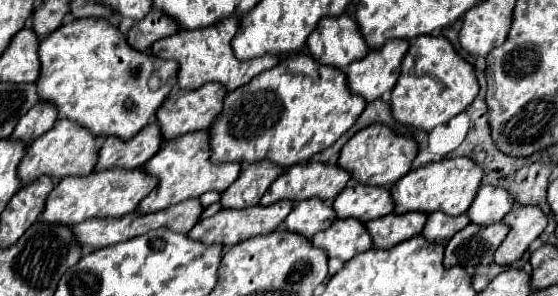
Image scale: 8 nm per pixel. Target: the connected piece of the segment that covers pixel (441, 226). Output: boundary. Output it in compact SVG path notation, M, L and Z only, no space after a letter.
M433 212L433 214L429 214L421 236L425 236L425 240L429 240L433 244L445 246L453 238L453 234L459 232L461 228L465 228L467 224L469 224L467 214L447 216L443 212Z

